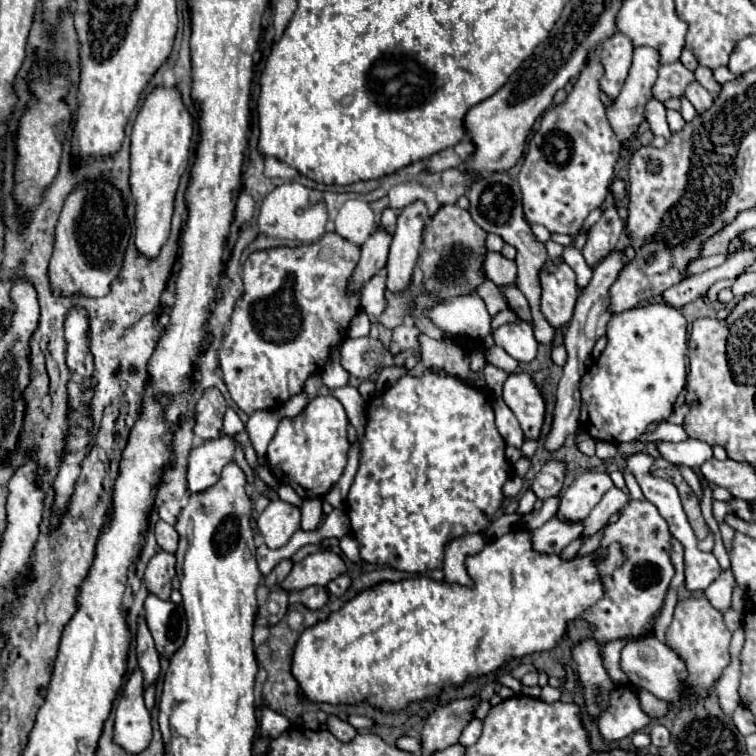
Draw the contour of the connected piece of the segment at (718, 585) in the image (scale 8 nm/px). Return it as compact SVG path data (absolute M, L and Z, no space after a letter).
M732 569L728 571L722 571L720 577L704 591L708 601L720 609L720 611L728 611L730 609L730 599L732 599L732 591L736 587L736 579L734 579L734 573Z

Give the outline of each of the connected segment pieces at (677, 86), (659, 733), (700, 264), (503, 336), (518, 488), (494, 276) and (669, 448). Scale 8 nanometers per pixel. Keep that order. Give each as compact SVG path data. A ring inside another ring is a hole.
M680 61L670 63L670 65L662 65L658 69L658 79L652 87L654 99L658 99L660 103L664 103L670 97L684 97L684 91L688 87L688 83L694 81L694 73L688 71Z
M654 723L654 725L652 725L650 737L652 737L652 743L654 743L656 747L666 747L666 745L670 743L670 731L668 731L664 725L660 725L660 723Z
M714 255L714 257L706 257L706 259L694 259L690 261L686 267L684 267L684 275L686 277L692 277L692 275L698 275L698 273L704 273L706 269L712 269L712 267L718 267L726 261L726 255Z
M526 321L506 323L498 327L494 331L494 341L520 363L530 363L536 357L538 341L534 339L534 331Z
M512 475L510 481L504 485L504 495L506 497L514 497L514 495L522 493L522 489L524 489L524 479L518 477L518 475Z
M488 253L484 263L486 277L494 281L500 289L516 285L516 261L506 259L502 253Z
M686 439L682 443L662 443L658 445L660 455L674 465L688 465L698 469L702 463L712 459L712 447L698 439Z

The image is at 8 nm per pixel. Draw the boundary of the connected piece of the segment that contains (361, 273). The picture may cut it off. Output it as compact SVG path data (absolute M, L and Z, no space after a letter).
M382 225L364 241L362 257L352 275L352 291L362 289L366 281L370 281L376 273L380 273L386 267L390 243L392 243L392 233L388 233L386 227Z

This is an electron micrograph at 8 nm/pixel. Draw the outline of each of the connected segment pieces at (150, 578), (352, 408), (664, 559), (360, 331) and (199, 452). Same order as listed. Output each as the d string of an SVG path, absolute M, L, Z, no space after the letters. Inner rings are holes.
M158 551L148 561L144 583L146 583L148 591L158 595L160 599L170 599L172 577L176 575L174 563L176 563L176 557L172 553L168 553L168 551Z
M346 385L346 387L334 389L330 393L334 395L334 397L338 397L340 403L344 405L346 415L348 415L348 419L350 419L350 425L356 429L358 441L360 441L360 437L362 437L362 433L364 433L364 419L366 419L366 417L364 417L364 405L366 405L366 401L362 399L360 391L358 391L356 387Z
M630 501L622 509L620 519L606 527L600 549L606 549L610 543L618 541L624 547L626 561L620 569L616 569L612 577L604 579L606 597L584 613L584 619L590 623L598 641L606 643L620 637L628 637L632 641L652 635L652 615L660 609L674 575L674 567L668 557L670 537L672 535L666 521L650 501Z
M360 311L352 319L352 323L348 327L348 335L350 337L364 337L364 335L368 335L368 331L370 331L370 319L368 319L368 315L364 311Z
M230 437L208 439L200 447L194 447L188 455L188 487L192 493L204 491L220 479L224 465L234 461L236 443Z

